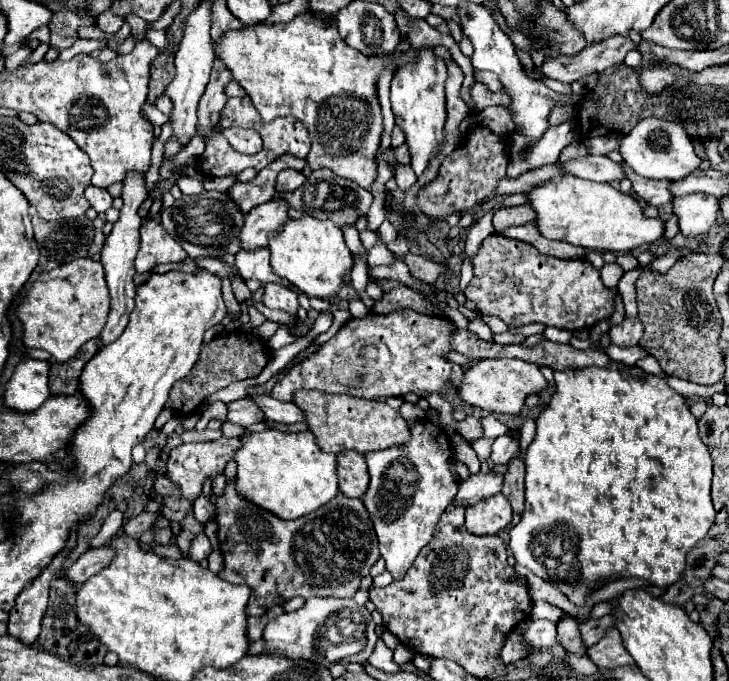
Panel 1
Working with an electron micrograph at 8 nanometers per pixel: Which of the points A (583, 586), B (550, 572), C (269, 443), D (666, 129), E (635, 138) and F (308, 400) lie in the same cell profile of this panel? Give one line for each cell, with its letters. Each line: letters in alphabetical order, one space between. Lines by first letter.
A B
C
D E
F

